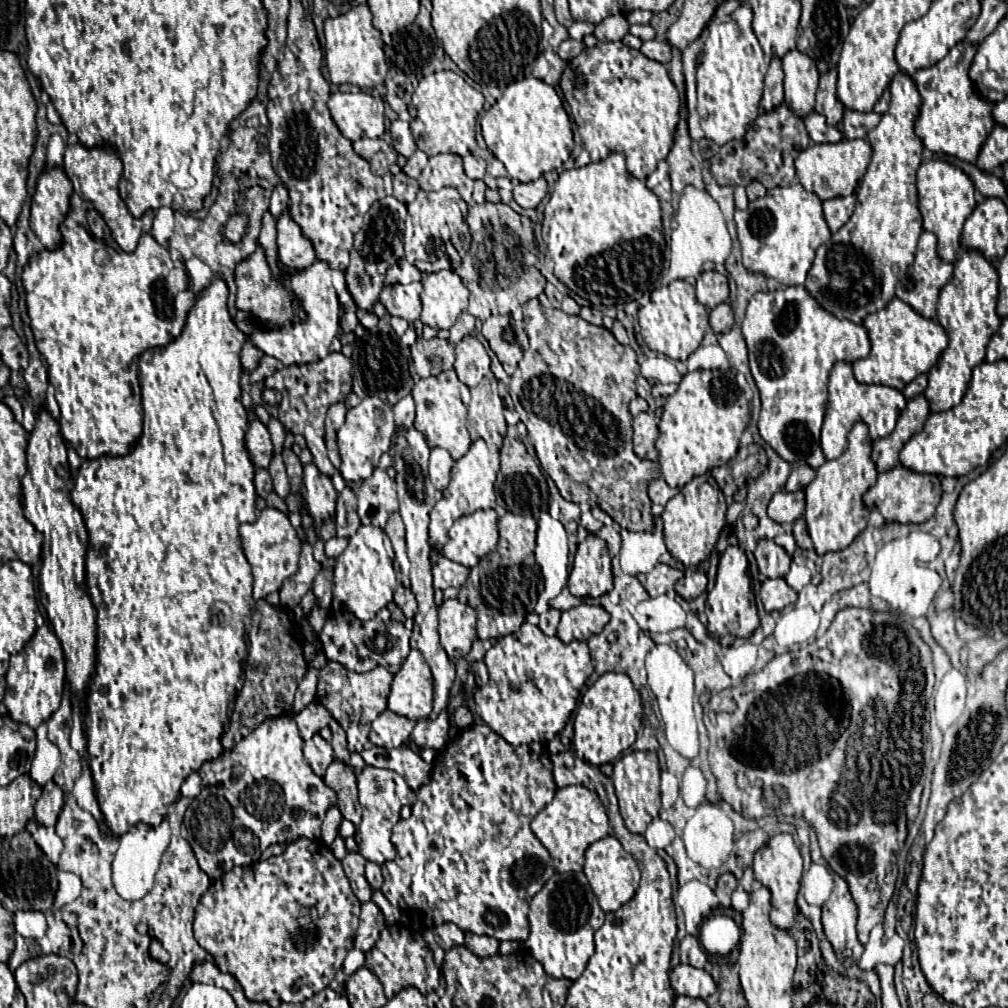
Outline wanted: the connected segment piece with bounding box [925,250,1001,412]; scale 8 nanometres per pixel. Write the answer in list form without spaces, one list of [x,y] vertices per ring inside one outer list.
[[[965,250],[961,254],[961,260],[955,262],[955,274],[951,282],[941,288],[937,300],[937,322],[947,332],[949,346],[939,356],[937,364],[929,370],[925,398],[931,412],[945,412],[947,408],[957,406],[971,382],[973,368],[985,360],[985,348],[1001,324],[1001,318],[995,312],[997,282],[999,276],[995,268],[979,252]]]

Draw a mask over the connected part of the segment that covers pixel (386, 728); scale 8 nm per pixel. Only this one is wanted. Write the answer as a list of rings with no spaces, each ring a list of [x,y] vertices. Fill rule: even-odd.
[[[385,710],[383,714],[379,714],[373,722],[373,730],[379,734],[385,748],[403,746],[409,740],[409,736],[413,732],[413,726],[415,726],[413,720],[409,720],[405,716],[399,716],[391,710]]]

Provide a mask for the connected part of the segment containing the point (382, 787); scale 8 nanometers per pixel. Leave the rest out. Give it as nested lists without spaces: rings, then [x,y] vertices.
[[[365,766],[357,780],[359,802],[363,806],[363,822],[359,826],[359,834],[361,834],[359,852],[361,852],[361,856],[365,856],[369,862],[375,862],[377,866],[383,866],[387,860],[395,860],[395,856],[397,856],[397,850],[389,838],[391,838],[393,826],[399,820],[399,810],[409,804],[409,792],[407,792],[407,804],[399,802],[399,798],[395,794],[397,780],[399,780],[399,774],[395,774],[391,770],[383,770],[383,768],[371,768],[371,766]]]

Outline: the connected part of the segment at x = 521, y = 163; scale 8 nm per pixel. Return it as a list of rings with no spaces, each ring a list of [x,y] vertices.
[[[523,78],[509,84],[503,96],[481,118],[487,148],[499,158],[509,176],[519,182],[533,182],[549,170],[557,170],[571,154],[571,122],[555,88],[539,78]]]

